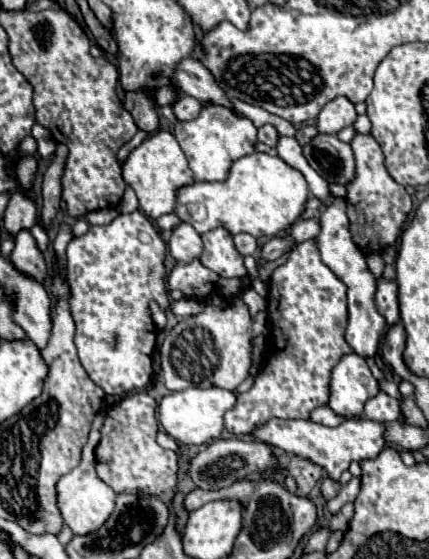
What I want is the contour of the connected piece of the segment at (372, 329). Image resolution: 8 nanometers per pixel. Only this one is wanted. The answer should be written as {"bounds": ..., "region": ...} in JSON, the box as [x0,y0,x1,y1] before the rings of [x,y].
{"bounds":[317,198,387,357],"region":[[[335,198],[333,205],[327,205],[323,213],[319,215],[321,221],[321,233],[317,235],[317,247],[321,251],[323,263],[349,287],[349,321],[347,321],[347,331],[345,339],[351,345],[351,349],[361,355],[361,357],[375,357],[381,337],[387,331],[385,319],[379,315],[375,307],[375,277],[367,267],[365,255],[357,249],[357,245],[351,239],[349,233],[349,221],[347,221],[346,201],[343,198]]]}

